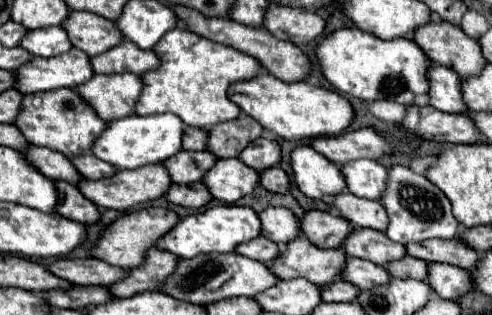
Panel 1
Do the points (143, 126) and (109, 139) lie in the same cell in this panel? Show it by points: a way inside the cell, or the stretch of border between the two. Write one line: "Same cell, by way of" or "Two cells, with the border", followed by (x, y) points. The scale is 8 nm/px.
Same cell, by way of (126, 125)

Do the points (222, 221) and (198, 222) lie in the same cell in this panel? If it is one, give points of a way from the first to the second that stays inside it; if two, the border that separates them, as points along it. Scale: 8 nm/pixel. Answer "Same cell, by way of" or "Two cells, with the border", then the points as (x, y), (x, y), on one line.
Same cell, by way of (208, 223)

